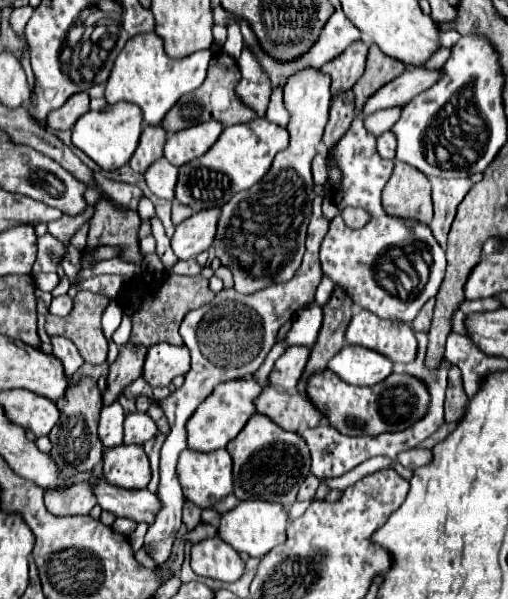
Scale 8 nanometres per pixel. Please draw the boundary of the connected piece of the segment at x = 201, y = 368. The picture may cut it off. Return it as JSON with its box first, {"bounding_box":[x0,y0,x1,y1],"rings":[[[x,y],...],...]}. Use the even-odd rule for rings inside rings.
{"bounding_box":[145,197,329,565],"rings":[[[317,197],[313,201],[313,217],[309,223],[309,235],[307,235],[307,251],[303,257],[303,263],[295,277],[285,283],[269,285],[267,289],[253,293],[253,295],[241,295],[235,289],[223,289],[219,291],[211,303],[189,311],[181,323],[181,337],[183,343],[191,351],[191,371],[185,375],[185,383],[181,389],[171,393],[167,399],[159,401],[165,417],[169,419],[171,431],[167,433],[163,447],[161,447],[161,481],[157,489],[159,501],[163,501],[163,509],[155,515],[153,525],[149,525],[145,535],[145,549],[155,559],[157,565],[165,563],[169,559],[173,541],[177,537],[177,531],[181,527],[181,507],[183,507],[183,489],[177,479],[177,457],[187,447],[185,445],[185,423],[195,413],[195,409],[211,395],[213,387],[231,381],[253,375],[271,347],[275,345],[275,337],[279,327],[291,319],[299,309],[303,309],[309,301],[315,299],[315,289],[323,277],[321,265],[319,265],[319,245],[329,229],[329,221],[323,217],[321,211],[323,197]]]}

